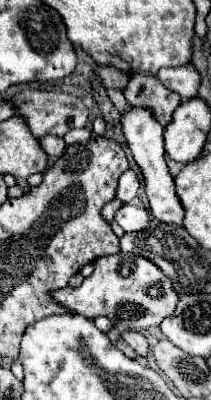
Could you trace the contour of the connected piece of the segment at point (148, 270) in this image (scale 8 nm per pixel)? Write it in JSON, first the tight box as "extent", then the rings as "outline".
{"extent":[53,255,179,331],"outline":[[[107,255],[95,261],[95,271],[87,277],[79,287],[65,287],[63,291],[55,291],[53,297],[73,313],[79,313],[87,319],[95,319],[99,315],[111,319],[119,331],[137,331],[157,327],[165,317],[175,311],[179,301],[177,291],[173,289],[171,279],[163,275],[163,271],[149,259],[141,255]]]}

